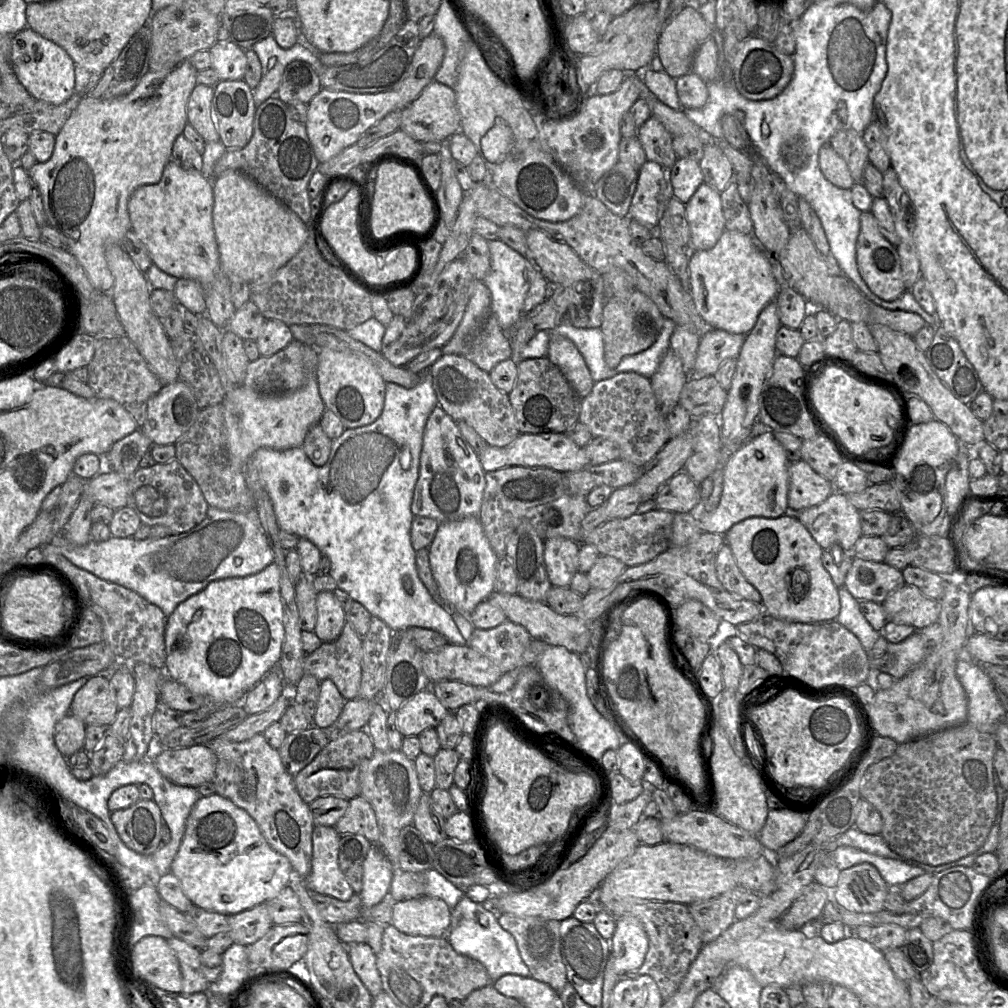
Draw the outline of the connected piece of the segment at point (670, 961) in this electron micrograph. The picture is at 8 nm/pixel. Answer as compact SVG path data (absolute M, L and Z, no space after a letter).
M625 898L622 901L609 902L607 908L601 907L600 910L609 912L615 920L622 916L633 916L640 921L648 936L649 949L642 966L636 971L626 973L622 978L635 979L642 975L649 975L658 985L663 1002L668 1000L678 989L689 967L696 959L698 953L704 945L702 941L702 933L690 914L689 907L685 904L674 902L659 902L639 898Z

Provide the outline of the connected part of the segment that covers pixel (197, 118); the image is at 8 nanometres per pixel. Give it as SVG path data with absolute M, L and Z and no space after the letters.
M197 84L188 100L188 123L195 128L206 143L220 141L212 114L213 97L214 87Z

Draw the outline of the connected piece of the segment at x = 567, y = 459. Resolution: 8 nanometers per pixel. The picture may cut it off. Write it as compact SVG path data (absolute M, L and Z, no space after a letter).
M521 433L511 444L505 447L487 447L477 453L483 470L494 471L510 466L522 466L530 468L549 468L560 472L580 470L591 465L584 447L578 446L566 433Z

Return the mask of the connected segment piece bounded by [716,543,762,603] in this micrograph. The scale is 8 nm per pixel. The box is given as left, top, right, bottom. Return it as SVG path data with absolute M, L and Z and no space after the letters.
M726 543L721 546L717 554L716 573L720 583L728 592L754 603L762 602L760 593L746 580Z

